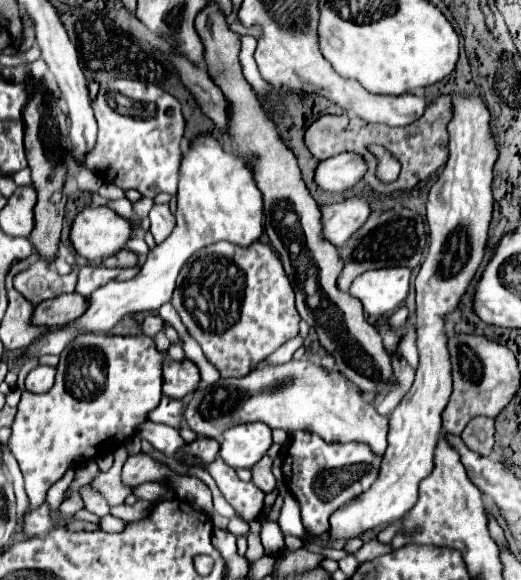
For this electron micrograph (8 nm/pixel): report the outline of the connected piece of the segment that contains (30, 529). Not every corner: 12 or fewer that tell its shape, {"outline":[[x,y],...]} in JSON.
{"outline":[[49,504],[29,510],[23,522],[27,536],[43,536],[53,528]]}

